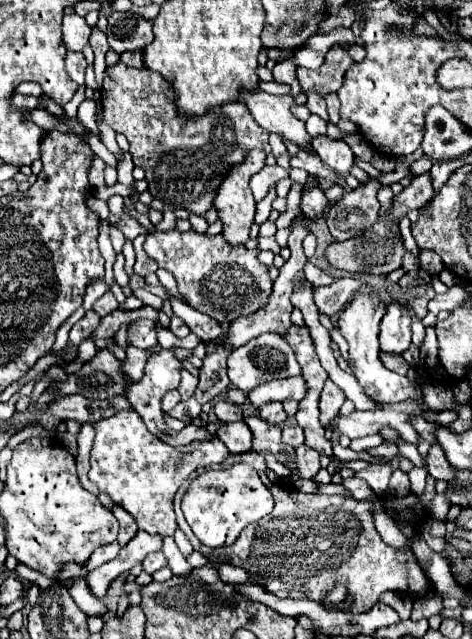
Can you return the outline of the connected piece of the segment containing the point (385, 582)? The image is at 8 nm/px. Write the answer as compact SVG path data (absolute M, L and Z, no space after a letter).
M249 451L243 455L231 455L225 465L249 463L253 465L263 483L271 489L275 499L275 509L259 519L259 523L249 525L239 533L229 553L225 549L205 547L193 531L187 531L191 545L207 555L213 565L227 561L239 565L251 573L251 577L265 587L267 591L291 599L313 599L327 609L333 609L333 603L325 601L327 591L339 583L349 587L349 597L355 599L349 611L363 613L369 611L381 593L395 591L409 597L425 597L431 593L431 585L417 565L417 559L411 549L395 549L379 537L369 501L357 501L353 497L341 495L307 495L293 489L287 483L271 483L265 475L265 461L259 453Z

